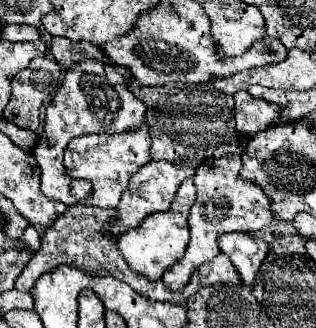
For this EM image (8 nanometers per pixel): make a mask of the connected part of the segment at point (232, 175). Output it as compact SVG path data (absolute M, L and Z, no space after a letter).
M224 155L220 159L210 159L204 161L196 175L194 175L194 185L196 185L196 203L190 209L190 217L188 217L188 225L190 225L190 243L186 247L186 253L162 275L162 283L166 289L170 291L180 291L186 287L186 283L190 281L192 273L212 261L214 257L220 255L218 249L218 237L228 233L228 231L258 231L264 229L266 225L270 225L272 217L270 217L270 201L266 199L266 195L262 193L262 189L258 189L258 185L250 183L250 181L242 181L238 177L240 171L240 155Z

